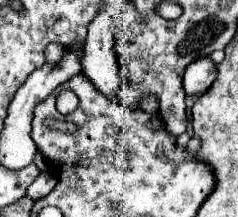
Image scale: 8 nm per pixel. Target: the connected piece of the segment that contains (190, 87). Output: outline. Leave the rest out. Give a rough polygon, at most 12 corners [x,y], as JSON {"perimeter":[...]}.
{"perimeter":[[211,58],[185,68],[183,90],[201,96],[215,80]]}

